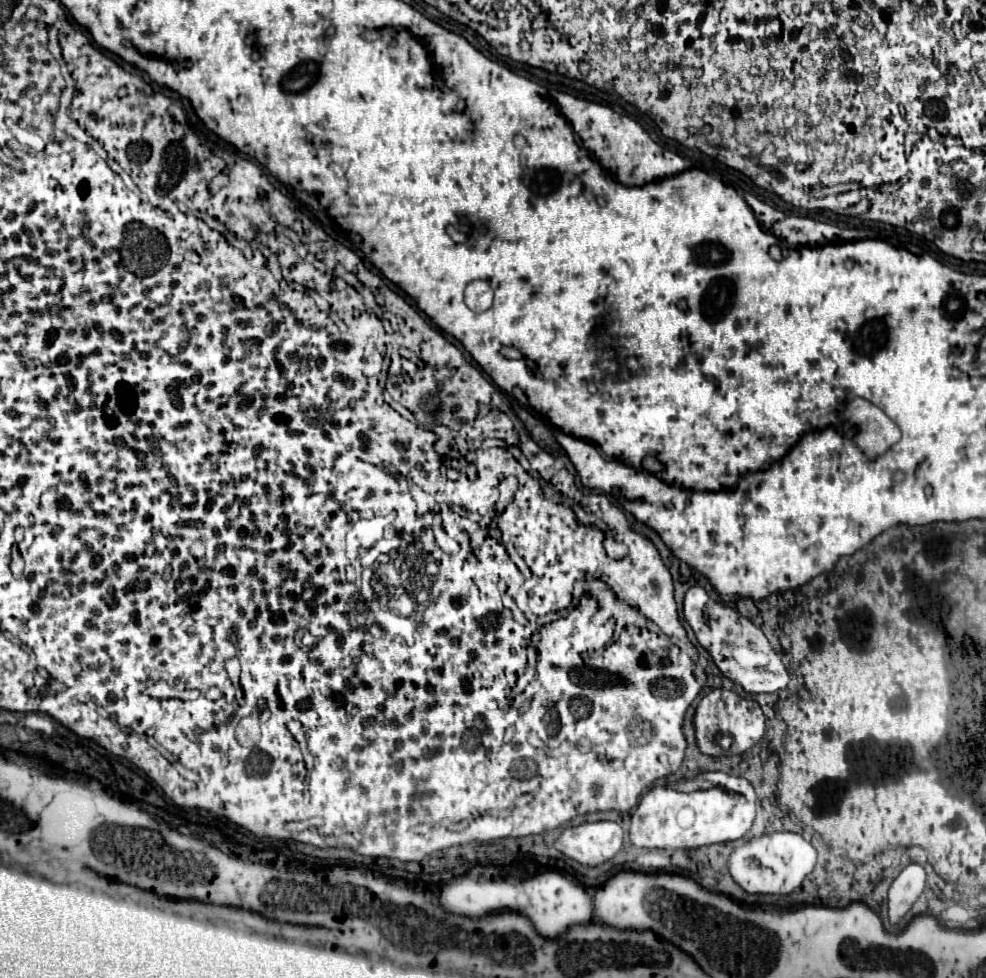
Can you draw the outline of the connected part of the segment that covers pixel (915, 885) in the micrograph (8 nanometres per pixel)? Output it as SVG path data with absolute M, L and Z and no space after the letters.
M909 863L889 887L889 921L897 923L917 901L925 887L925 869L919 863Z

